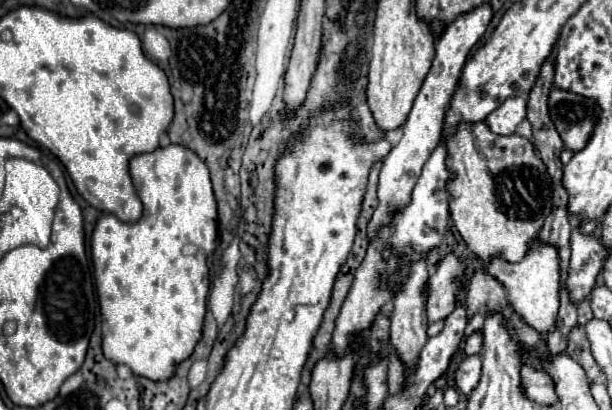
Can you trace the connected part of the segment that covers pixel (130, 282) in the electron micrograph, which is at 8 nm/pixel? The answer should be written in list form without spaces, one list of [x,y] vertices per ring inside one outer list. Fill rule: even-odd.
[[[179,144],[133,156],[129,172],[143,202],[143,216],[137,222],[121,222],[115,214],[101,214],[91,238],[91,260],[103,318],[103,354],[115,364],[127,364],[137,376],[167,380],[173,376],[175,366],[191,356],[201,338],[209,294],[207,256],[217,246],[217,202],[207,166],[193,150]]]

